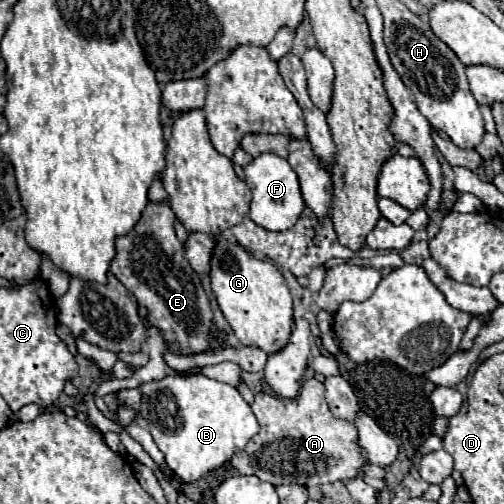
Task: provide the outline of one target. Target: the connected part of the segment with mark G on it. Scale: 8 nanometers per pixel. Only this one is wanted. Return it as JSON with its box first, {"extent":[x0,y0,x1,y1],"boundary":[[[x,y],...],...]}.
{"extent":[210,239,294,355],"boundary":[[[216,239],[210,281],[218,305],[242,345],[258,347],[266,355],[274,355],[280,351],[280,347],[284,347],[284,343],[288,343],[288,335],[292,333],[294,323],[292,297],[282,273],[272,263],[252,257],[240,245]]]}

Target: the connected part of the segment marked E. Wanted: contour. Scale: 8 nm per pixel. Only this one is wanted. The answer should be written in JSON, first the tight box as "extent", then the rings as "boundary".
{"extent":[110,201,212,353],"boundary":[[[150,201],[134,229],[116,241],[116,259],[110,273],[116,275],[150,313],[146,325],[156,325],[172,353],[200,353],[208,349],[212,311],[200,277],[184,259],[184,247],[174,231],[176,215],[168,201]]]}

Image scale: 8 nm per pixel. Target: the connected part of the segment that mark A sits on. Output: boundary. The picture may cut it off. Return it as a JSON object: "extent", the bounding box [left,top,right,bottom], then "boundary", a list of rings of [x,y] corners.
{"extent":[226,379,368,487],"boundary":[[[308,379],[300,387],[300,395],[294,401],[274,397],[270,393],[258,393],[252,411],[260,423],[260,431],[250,439],[250,443],[238,451],[232,461],[226,465],[230,471],[238,471],[242,475],[256,475],[262,481],[268,481],[272,485],[282,483],[298,483],[304,487],[312,485],[324,485],[332,481],[348,481],[360,475],[360,467],[368,463],[366,453],[358,445],[358,433],[352,423],[336,419],[324,399],[324,385],[318,379]]]}

